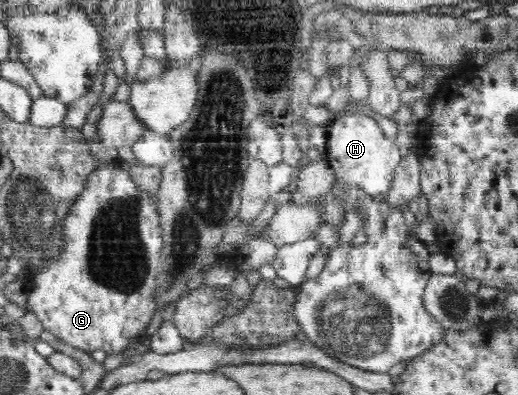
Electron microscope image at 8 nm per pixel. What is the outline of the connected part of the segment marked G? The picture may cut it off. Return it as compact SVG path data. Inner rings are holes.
M119 168L96 169L97 173L93 173L93 177L88 177L89 189L84 189L81 197L77 196L74 201L73 213L68 213L65 219L65 241L69 241L69 245L65 245L65 253L59 253L51 264L45 264L40 271L33 275L33 285L31 290L26 292L27 303L25 308L33 311L41 321L44 329L57 336L57 339L79 348L83 352L95 352L101 349L107 352L107 355L124 351L129 343L139 339L141 331L145 331L149 325L149 321L153 319L157 304L153 301L153 289L157 285L157 275L161 273L162 263L162 237L161 229L158 225L158 207L155 195L149 195L145 191L137 188L137 184L133 183L133 176L129 175L125 170Z

